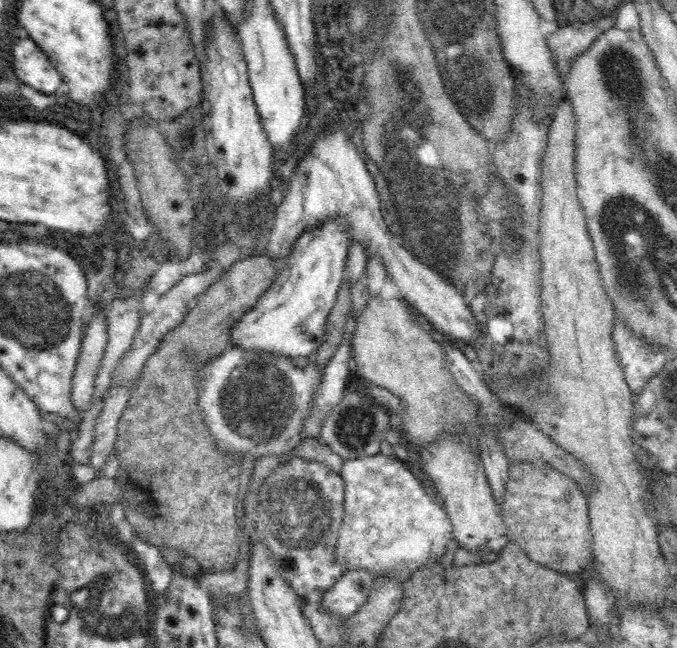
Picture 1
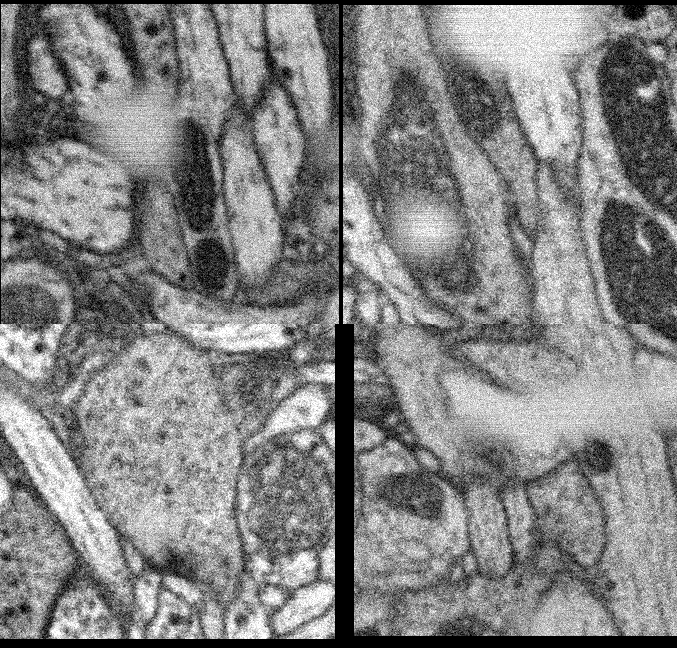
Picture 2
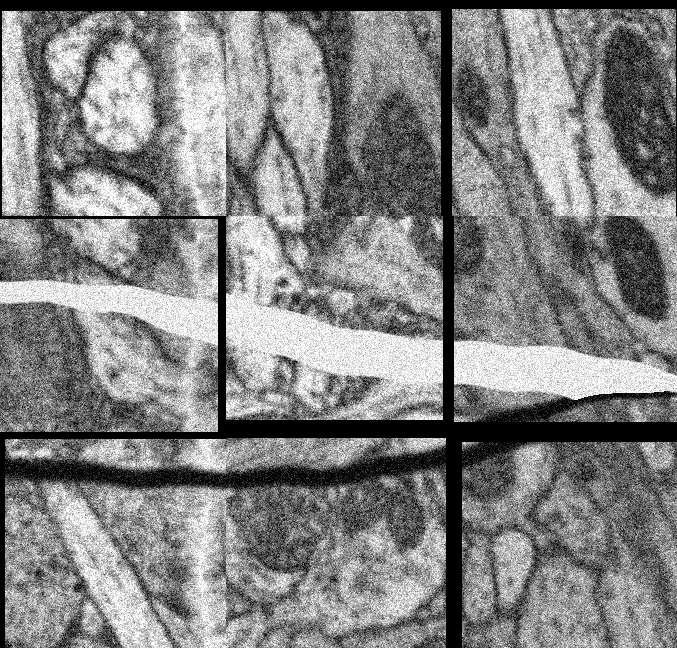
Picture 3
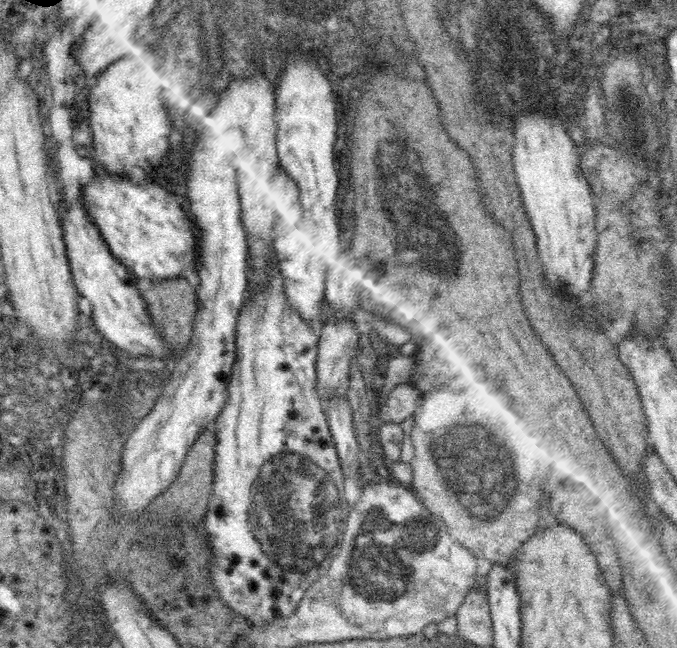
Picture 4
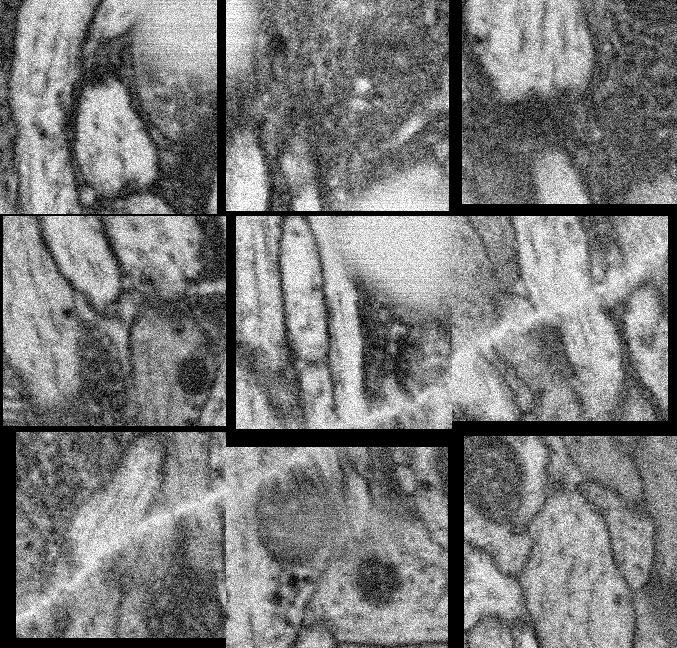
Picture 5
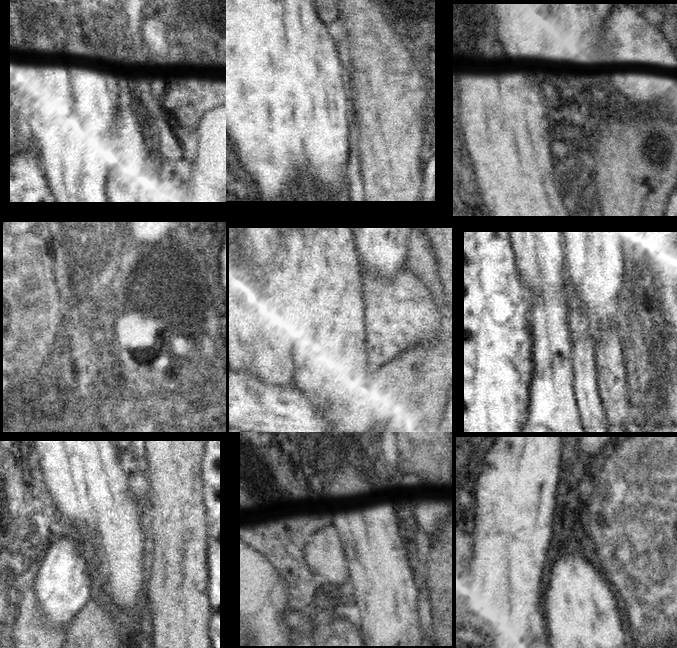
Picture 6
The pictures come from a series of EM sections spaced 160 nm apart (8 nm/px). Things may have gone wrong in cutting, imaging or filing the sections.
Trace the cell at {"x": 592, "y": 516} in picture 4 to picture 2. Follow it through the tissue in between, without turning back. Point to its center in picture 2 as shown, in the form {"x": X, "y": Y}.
{"x": 572, "y": 518}

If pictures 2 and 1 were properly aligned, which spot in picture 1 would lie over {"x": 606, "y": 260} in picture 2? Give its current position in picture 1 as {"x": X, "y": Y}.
{"x": 602, "y": 255}

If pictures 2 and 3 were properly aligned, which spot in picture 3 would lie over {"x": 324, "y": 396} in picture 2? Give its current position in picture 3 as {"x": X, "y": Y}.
{"x": 320, "y": 449}

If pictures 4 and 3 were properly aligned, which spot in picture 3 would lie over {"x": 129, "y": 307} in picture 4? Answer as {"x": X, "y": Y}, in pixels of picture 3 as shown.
{"x": 115, "y": 348}

